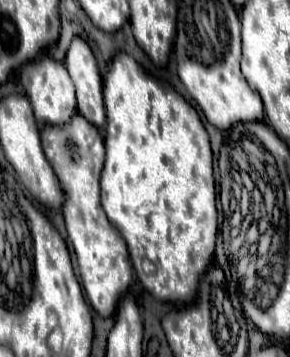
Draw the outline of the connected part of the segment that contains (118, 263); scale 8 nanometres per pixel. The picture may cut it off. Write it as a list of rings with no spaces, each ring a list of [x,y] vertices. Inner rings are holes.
[[[74,113],[66,125],[44,125],[42,147],[46,159],[56,171],[56,177],[66,193],[66,205],[62,207],[66,231],[74,245],[78,259],[80,279],[88,293],[90,305],[102,317],[110,317],[116,311],[120,297],[128,291],[132,281],[132,265],[122,235],[108,221],[100,205],[100,171],[104,165],[104,139],[100,131],[90,125],[80,113]]]

